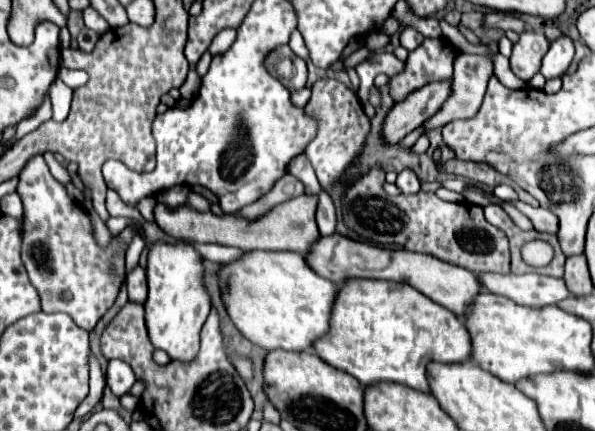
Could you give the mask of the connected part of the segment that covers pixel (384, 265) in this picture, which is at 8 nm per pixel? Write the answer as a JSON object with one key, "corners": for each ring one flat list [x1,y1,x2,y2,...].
{"corners":[[338,233,320,237,320,241,316,241,316,245,312,249,312,255,308,255,306,261,314,273,320,273,320,277,334,281,338,285,342,285,346,279,352,279,352,277,388,279,388,281,408,283,414,289,418,289,422,295,436,301,438,305,450,309,458,317,462,317,466,313,466,307,474,301,474,297,480,291,478,277,474,273,470,273,468,269,460,269,460,267,440,261,432,255,420,255,420,253,414,253,408,249,384,249,384,247,376,247,376,245,364,243,364,241,354,241,354,239,338,235]]}

